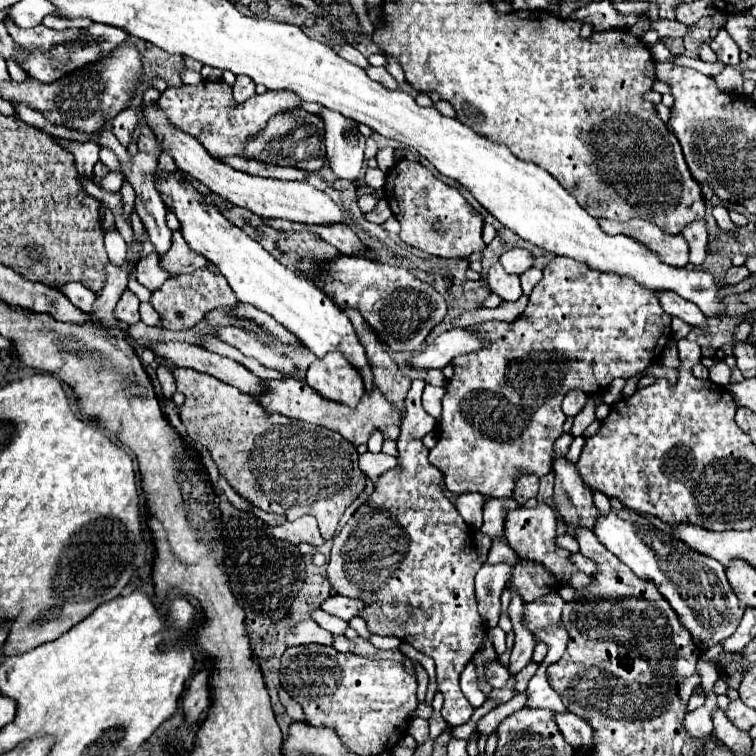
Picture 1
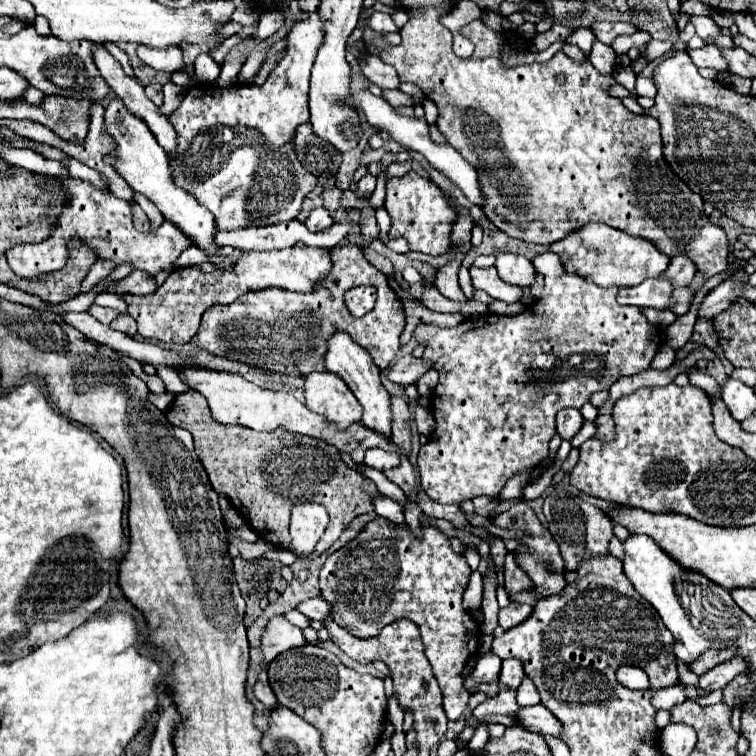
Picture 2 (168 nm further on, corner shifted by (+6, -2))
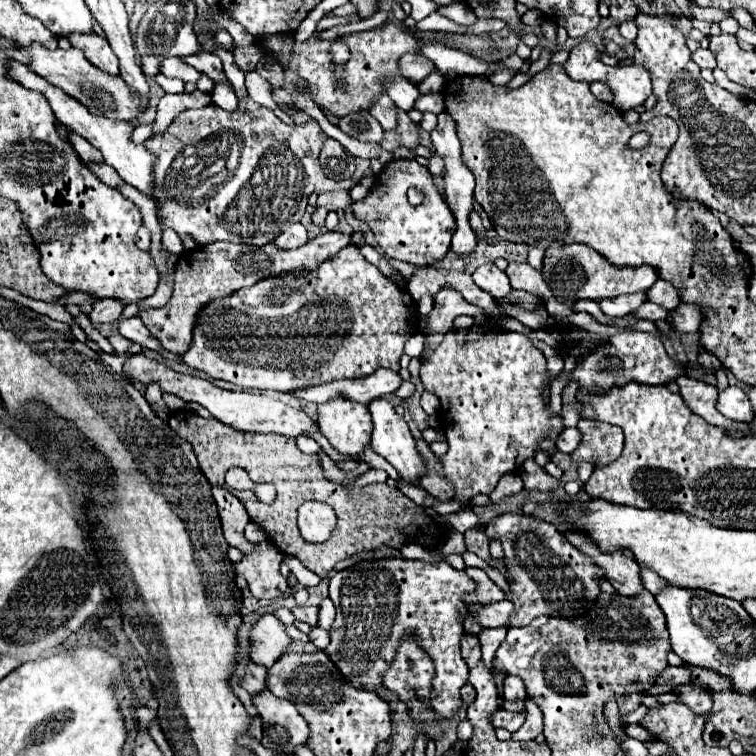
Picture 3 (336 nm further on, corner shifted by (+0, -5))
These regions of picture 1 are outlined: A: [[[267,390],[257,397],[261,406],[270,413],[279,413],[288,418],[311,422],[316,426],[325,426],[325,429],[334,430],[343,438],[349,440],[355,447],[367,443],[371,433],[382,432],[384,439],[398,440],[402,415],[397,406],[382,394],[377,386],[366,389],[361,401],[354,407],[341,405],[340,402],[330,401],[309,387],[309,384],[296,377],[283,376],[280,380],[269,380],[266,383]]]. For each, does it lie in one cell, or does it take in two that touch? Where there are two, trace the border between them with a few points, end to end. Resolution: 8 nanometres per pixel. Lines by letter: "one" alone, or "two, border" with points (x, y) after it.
A: one

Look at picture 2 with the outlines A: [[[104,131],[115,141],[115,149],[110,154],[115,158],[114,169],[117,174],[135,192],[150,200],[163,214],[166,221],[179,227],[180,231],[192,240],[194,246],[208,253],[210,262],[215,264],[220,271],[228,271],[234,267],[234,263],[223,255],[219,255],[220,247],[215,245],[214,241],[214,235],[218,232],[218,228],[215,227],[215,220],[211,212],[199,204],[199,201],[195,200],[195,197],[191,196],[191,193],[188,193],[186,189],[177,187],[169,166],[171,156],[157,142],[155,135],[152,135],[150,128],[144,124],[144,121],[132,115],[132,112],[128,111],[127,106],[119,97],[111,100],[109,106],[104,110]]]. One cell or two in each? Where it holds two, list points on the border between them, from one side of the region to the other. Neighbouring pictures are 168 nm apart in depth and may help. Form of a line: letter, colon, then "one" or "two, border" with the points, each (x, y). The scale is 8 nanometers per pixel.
A: one

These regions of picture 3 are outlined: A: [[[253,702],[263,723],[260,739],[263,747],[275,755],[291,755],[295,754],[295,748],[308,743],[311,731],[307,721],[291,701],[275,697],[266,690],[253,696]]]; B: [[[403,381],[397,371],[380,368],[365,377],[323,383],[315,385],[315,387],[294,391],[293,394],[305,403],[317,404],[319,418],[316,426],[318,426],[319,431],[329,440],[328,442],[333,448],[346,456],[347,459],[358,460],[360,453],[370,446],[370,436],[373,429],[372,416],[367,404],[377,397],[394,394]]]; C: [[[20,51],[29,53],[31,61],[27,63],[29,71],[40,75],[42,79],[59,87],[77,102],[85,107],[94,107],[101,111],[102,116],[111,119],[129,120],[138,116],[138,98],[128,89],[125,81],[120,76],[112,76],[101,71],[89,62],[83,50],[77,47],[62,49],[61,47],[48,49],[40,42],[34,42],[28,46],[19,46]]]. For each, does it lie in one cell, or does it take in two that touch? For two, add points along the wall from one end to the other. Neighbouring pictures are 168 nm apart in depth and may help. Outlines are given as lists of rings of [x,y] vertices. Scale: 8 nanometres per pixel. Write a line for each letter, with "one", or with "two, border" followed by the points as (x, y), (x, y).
A: one
B: two, border (366, 404), (338, 394), (317, 405)
C: one

